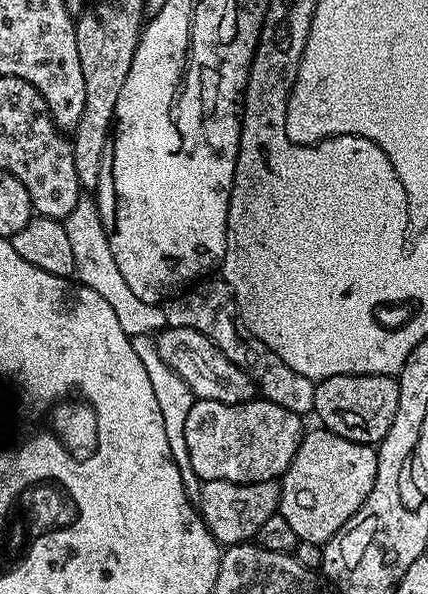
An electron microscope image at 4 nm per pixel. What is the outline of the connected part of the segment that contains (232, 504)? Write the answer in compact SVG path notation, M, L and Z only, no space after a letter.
M212 480L202 482L198 498L196 494L196 509L202 515L204 524L212 532L212 536L223 547L240 546L257 539L262 525L268 520L268 516L278 513L278 501L280 500L280 485L273 482L229 482L228 480Z

